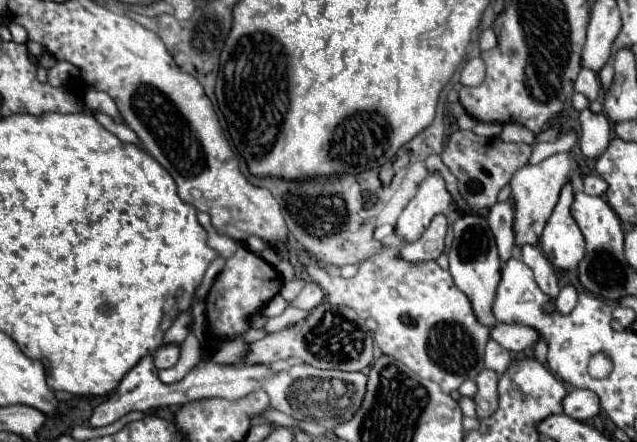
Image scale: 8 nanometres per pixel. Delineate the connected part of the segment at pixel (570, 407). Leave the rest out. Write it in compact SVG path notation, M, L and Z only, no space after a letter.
M572 389L564 399L564 413L580 421L592 419L600 413L600 399L594 391Z

